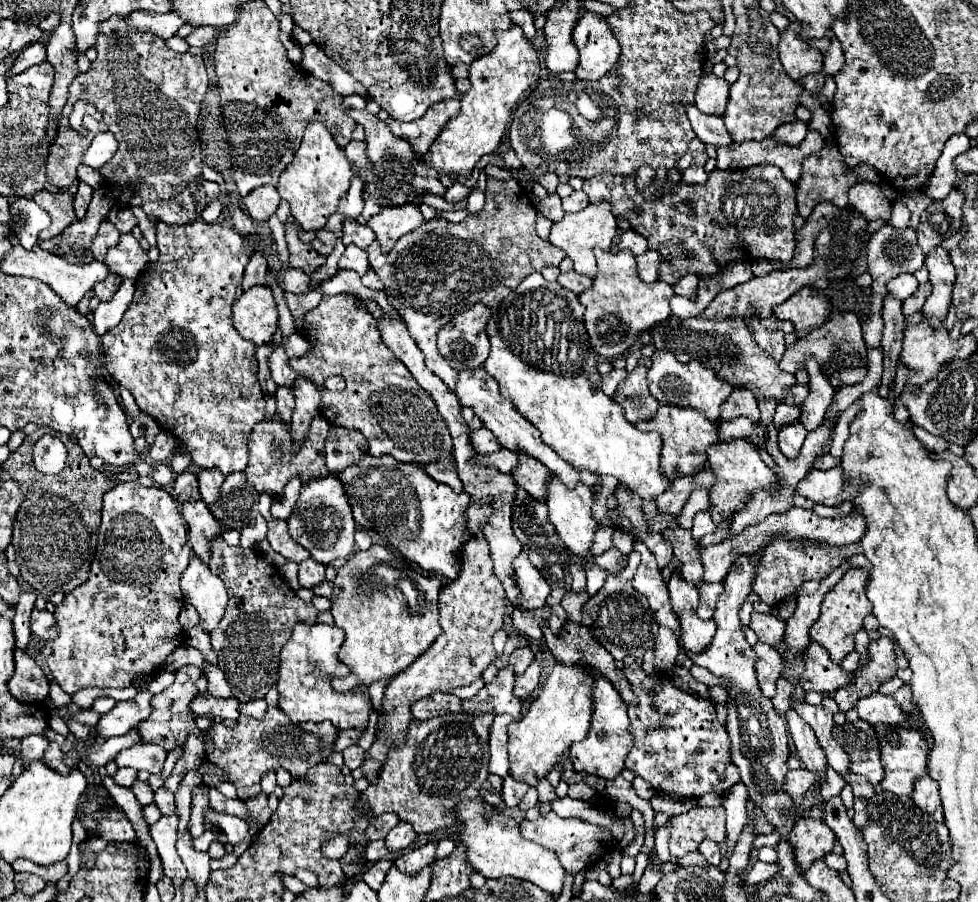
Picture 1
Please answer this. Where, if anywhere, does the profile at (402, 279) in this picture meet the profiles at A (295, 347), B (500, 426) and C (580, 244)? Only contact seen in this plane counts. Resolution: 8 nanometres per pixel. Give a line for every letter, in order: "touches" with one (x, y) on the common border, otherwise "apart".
A: apart
B: touches (456, 380)
C: touches (558, 247)

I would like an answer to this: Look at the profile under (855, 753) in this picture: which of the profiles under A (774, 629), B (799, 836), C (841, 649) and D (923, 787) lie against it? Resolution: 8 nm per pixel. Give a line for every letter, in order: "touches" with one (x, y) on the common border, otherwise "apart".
A: apart
B: apart
C: apart
D: apart

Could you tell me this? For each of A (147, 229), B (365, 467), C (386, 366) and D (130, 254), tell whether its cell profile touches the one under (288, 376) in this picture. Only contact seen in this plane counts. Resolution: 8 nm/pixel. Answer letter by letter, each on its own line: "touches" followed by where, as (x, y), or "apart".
A: apart
B: apart
C: touches (292, 367)
D: apart

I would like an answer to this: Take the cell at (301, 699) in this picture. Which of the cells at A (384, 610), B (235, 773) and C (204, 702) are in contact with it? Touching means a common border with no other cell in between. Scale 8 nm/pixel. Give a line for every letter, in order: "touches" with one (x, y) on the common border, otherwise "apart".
A: touches (343, 665)
B: touches (307, 721)
C: apart

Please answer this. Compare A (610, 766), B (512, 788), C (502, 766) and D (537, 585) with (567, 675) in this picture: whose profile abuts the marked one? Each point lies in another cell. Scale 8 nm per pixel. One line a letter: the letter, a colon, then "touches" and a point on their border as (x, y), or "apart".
A: touches (591, 716)
B: touches (519, 779)
C: touches (507, 746)
D: apart

